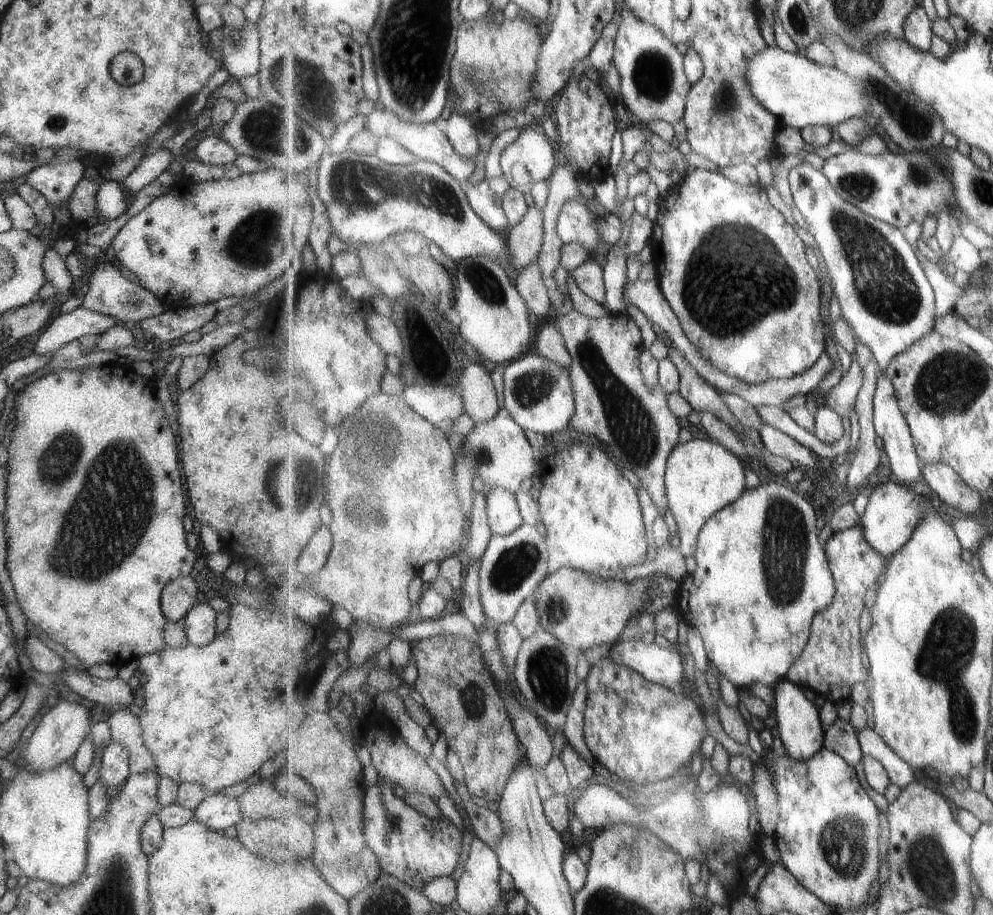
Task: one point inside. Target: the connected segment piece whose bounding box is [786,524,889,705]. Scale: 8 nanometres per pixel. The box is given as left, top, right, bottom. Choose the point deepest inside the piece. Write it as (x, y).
(832, 664)

